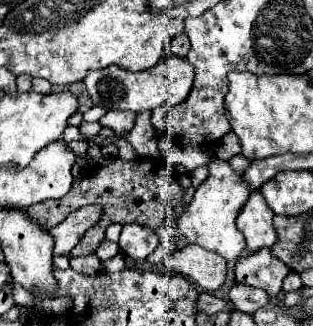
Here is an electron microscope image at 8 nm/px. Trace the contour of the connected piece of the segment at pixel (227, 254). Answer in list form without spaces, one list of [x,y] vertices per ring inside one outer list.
[[[214,159],[208,165],[208,169],[210,169],[208,179],[196,189],[194,201],[178,217],[178,229],[186,237],[188,245],[202,245],[206,251],[218,253],[226,261],[234,261],[246,247],[244,235],[236,229],[234,221],[240,207],[248,201],[252,189],[246,189],[246,185],[242,185],[242,177],[236,171],[232,171],[226,161]]]

